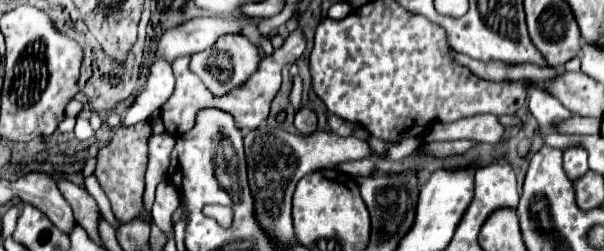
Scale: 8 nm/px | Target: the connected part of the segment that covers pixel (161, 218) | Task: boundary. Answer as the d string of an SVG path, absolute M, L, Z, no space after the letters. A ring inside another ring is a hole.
M166 179L162 183L158 183L156 187L156 201L154 201L154 207L152 207L152 219L154 223L172 235L172 223L170 223L170 217L174 213L174 209L178 207L178 193L174 191L176 187Z

